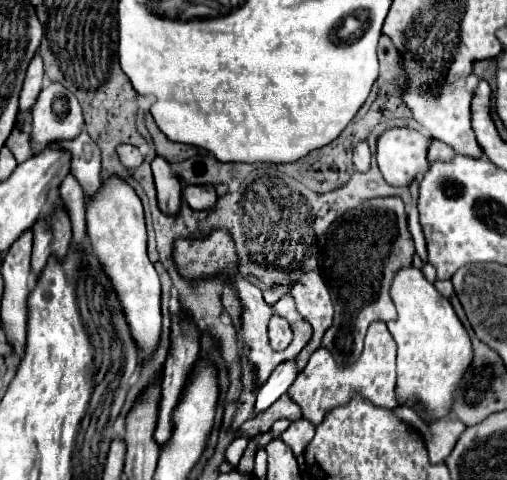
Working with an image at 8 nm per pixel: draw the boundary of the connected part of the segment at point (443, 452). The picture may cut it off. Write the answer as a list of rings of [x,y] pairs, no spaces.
[[[444,418],[442,422],[436,422],[434,426],[424,428],[424,442],[432,464],[442,464],[452,454],[460,434],[466,430],[466,424],[462,424],[458,418]]]

